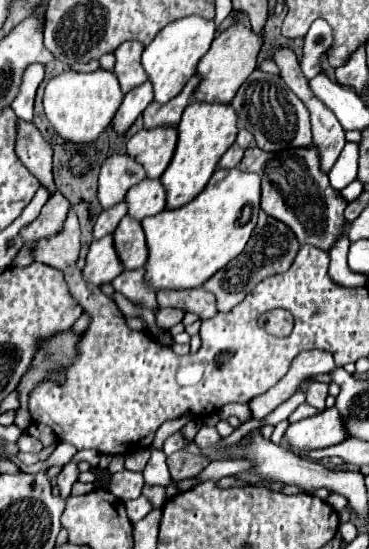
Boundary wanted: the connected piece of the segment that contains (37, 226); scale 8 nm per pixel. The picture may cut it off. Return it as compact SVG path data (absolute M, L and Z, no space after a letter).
M55 192L43 206L41 214L19 232L21 238L27 242L27 240L39 240L51 236L53 232L59 232L61 220L65 218L65 210L69 210L69 202L59 192Z

